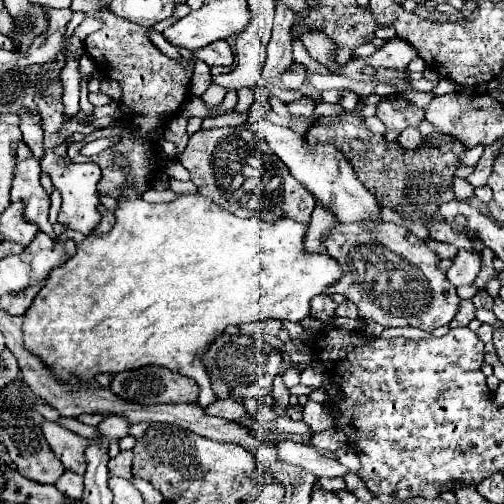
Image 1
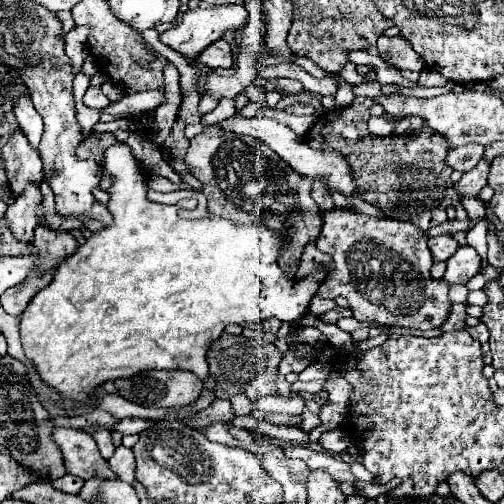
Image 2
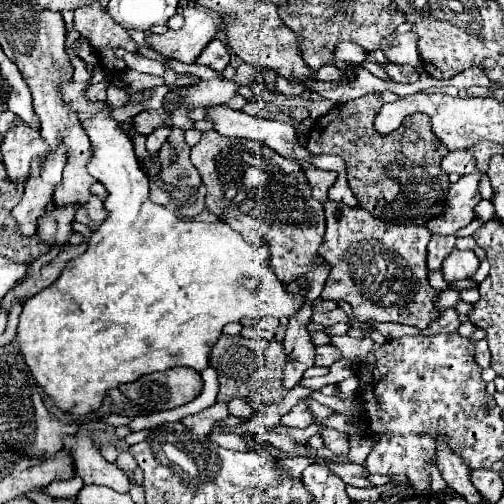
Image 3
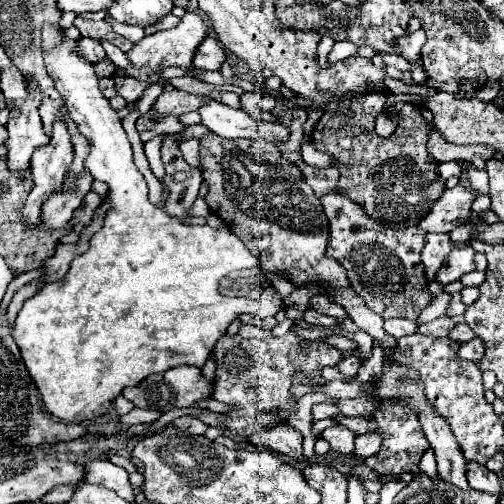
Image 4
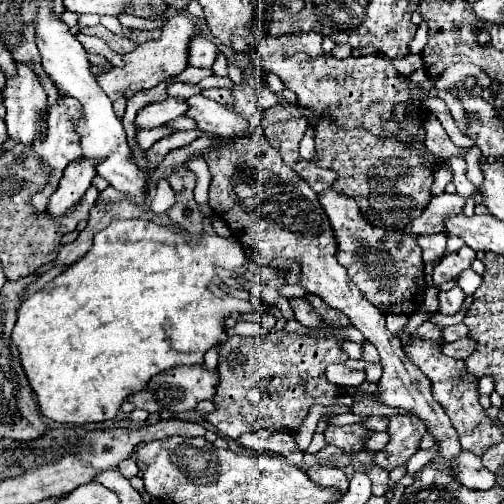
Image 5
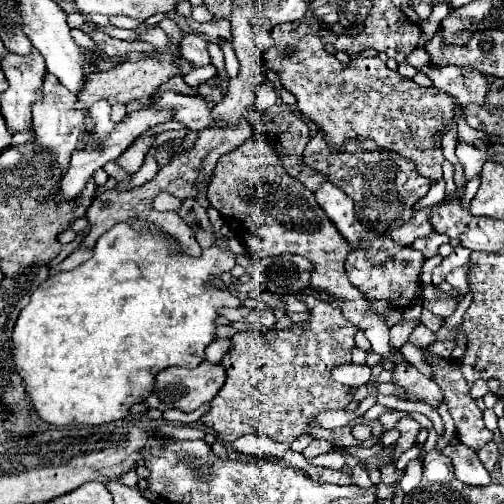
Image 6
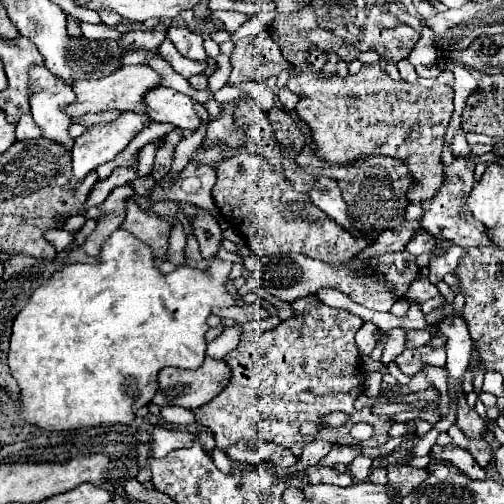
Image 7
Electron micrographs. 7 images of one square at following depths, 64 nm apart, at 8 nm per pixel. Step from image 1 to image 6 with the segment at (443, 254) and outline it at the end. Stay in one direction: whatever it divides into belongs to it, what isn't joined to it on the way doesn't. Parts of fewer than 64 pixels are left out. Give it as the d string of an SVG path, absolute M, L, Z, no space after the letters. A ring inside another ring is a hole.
M432 232L430 236L416 240L412 246L414 246L414 248L418 248L426 258L432 258L432 256L436 256L436 254L438 254L438 248L440 248L442 244L446 244L446 242L448 242L448 236L438 234L438 232Z

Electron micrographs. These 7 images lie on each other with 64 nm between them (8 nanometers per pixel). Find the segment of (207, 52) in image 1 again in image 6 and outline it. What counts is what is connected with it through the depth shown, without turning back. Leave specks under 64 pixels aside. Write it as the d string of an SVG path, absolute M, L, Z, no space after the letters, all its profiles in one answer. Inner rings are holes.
M186 34L180 42L182 58L186 58L194 66L208 66L210 54L208 54L208 40L200 38L198 34Z

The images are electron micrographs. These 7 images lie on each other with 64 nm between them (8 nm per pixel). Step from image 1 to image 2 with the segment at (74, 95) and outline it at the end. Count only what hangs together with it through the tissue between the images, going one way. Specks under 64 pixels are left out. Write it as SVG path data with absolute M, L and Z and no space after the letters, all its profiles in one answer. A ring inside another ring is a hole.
M76 26L74 30L70 30L64 36L66 54L72 60L72 76L76 76L80 72L82 62L84 62L84 58L88 54L88 50L86 50L86 38L88 38L90 32L92 32L90 26Z

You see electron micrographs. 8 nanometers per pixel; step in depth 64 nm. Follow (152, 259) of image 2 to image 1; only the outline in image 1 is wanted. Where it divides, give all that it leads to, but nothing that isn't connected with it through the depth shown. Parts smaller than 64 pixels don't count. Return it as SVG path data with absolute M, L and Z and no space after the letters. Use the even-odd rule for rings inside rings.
M124 188L124 198L118 200L116 208L116 224L108 234L90 234L82 242L76 244L76 254L62 266L54 268L44 284L44 288L38 292L34 298L32 306L24 314L24 344L26 348L42 358L44 364L52 368L52 372L64 380L70 374L76 374L80 380L94 378L98 372L108 372L116 374L122 370L132 370L132 368L142 368L148 364L156 366L168 366L172 372L178 372L182 376L192 378L200 386L200 396L198 396L198 406L208 408L212 402L216 402L216 394L210 388L210 378L206 368L202 366L200 358L204 356L206 348L226 330L230 324L244 324L244 322L260 322L268 318L278 318L278 320L290 320L290 322L300 322L306 316L310 316L310 300L318 294L324 292L324 288L332 286L336 280L340 280L340 264L328 254L308 254L304 250L304 238L306 238L306 224L294 222L290 218L278 218L276 222L264 222L260 218L238 218L234 214L224 212L214 200L208 200L202 194L186 194L180 196L172 202L164 204L150 204L144 202L132 188Z

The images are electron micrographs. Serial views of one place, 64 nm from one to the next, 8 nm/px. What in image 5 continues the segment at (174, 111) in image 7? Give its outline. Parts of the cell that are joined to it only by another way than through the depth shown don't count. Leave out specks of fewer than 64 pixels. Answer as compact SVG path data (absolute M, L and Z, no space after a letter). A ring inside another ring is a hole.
M202 94L188 98L190 110L186 112L196 120L196 126L220 138L242 138L250 134L250 122L230 106L218 104Z

